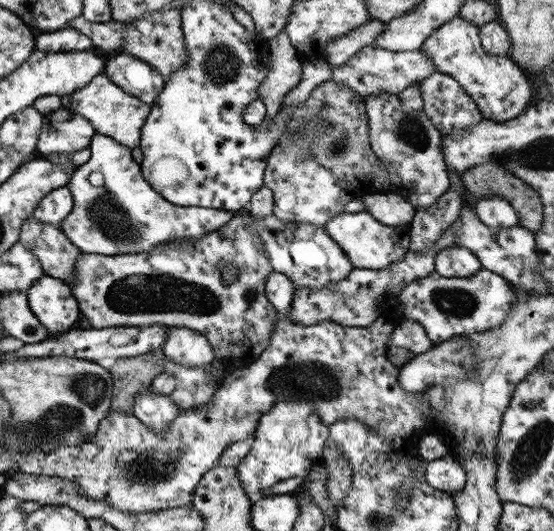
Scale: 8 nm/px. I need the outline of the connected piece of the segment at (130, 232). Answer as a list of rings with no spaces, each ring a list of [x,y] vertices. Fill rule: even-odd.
[[[96,133],[88,149],[91,157],[76,168],[68,184],[73,193],[73,212],[58,226],[81,252],[106,256],[146,253],[163,242],[202,238],[224,227],[235,215],[233,210],[207,209],[196,205],[185,207],[171,203],[144,177],[141,165],[132,159],[131,148],[105,134]],[[92,172],[102,174],[102,188],[88,181]]]

